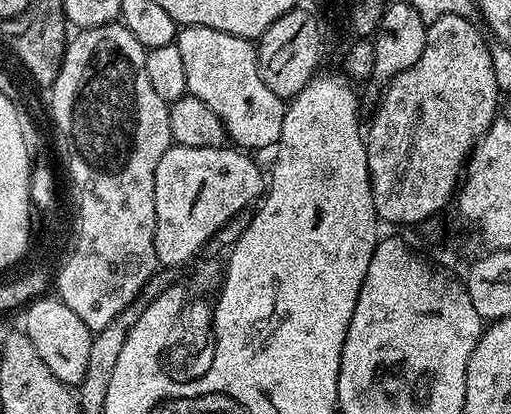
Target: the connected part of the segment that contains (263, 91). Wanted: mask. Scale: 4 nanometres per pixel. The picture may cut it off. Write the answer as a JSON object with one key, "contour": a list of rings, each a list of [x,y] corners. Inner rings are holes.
{"contour":[[[183,26],[178,29],[177,43],[181,59],[185,61],[187,91],[201,98],[217,118],[221,118],[230,143],[243,150],[267,148],[278,145],[281,122],[287,113],[285,101],[261,78],[259,53],[250,40],[225,34],[212,28]],[[271,144],[271,145],[270,145]]]}

